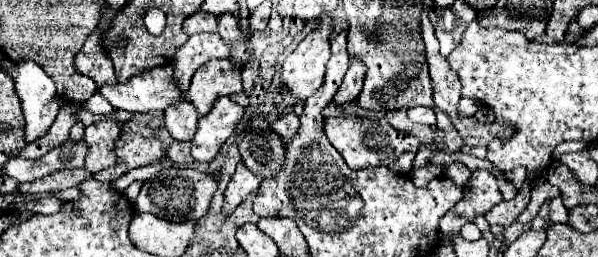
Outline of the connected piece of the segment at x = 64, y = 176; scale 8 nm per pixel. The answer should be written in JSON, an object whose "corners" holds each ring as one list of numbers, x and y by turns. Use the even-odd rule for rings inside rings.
{"corners":[[78,168,78,170,60,170,60,172,52,172,40,180,28,182,28,184,18,184,20,192,56,192,56,190,66,190,72,188,76,184,82,184,86,180,90,180,90,172,86,168]]}

